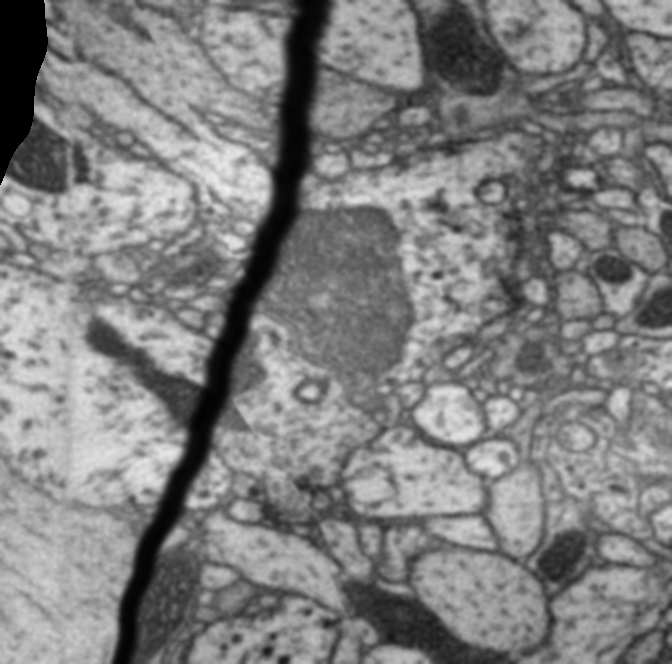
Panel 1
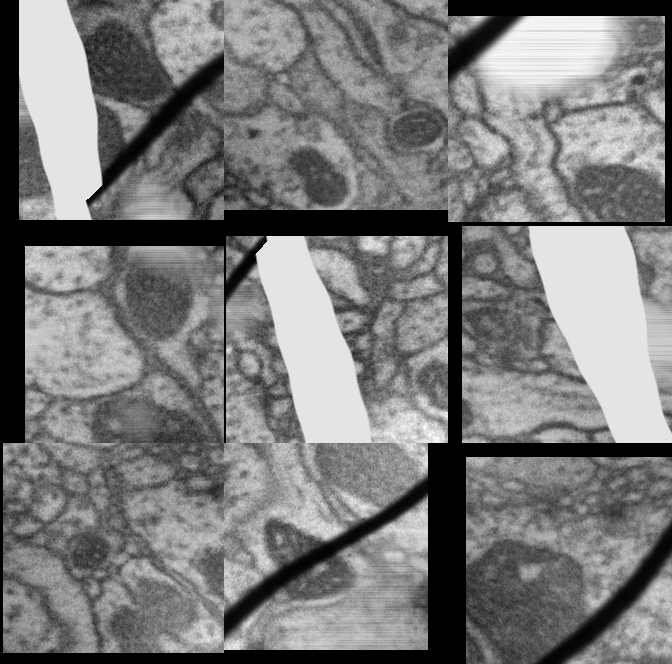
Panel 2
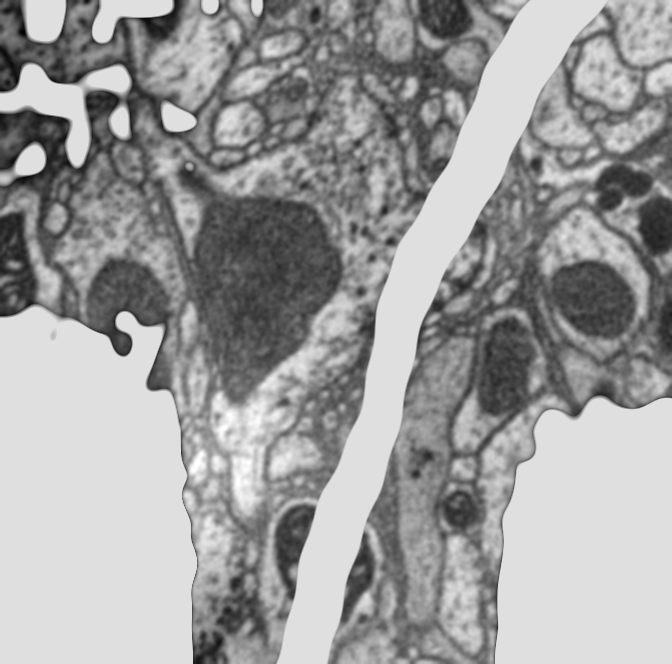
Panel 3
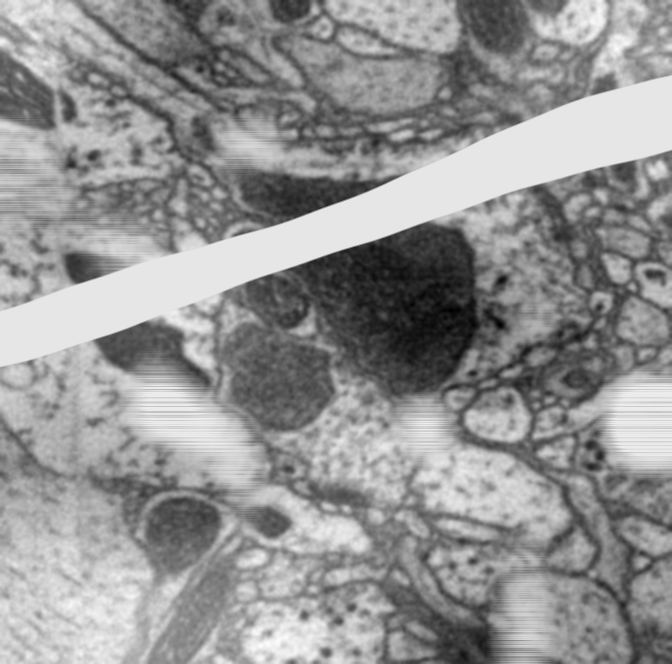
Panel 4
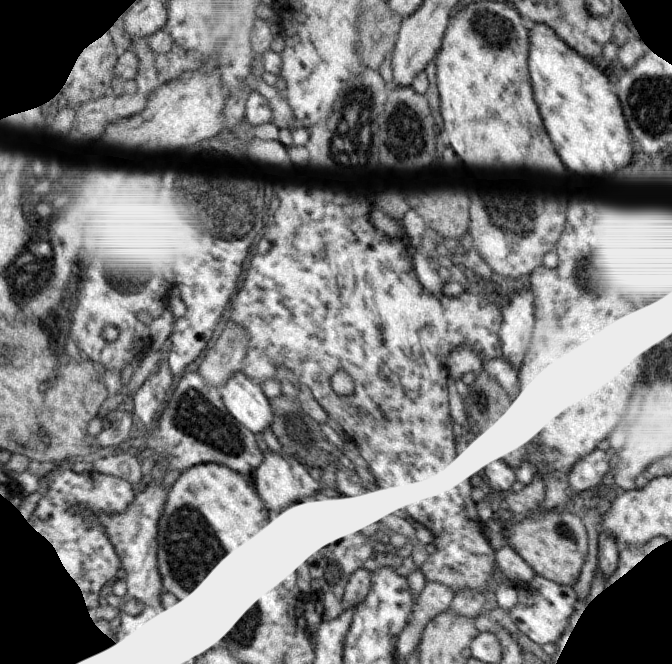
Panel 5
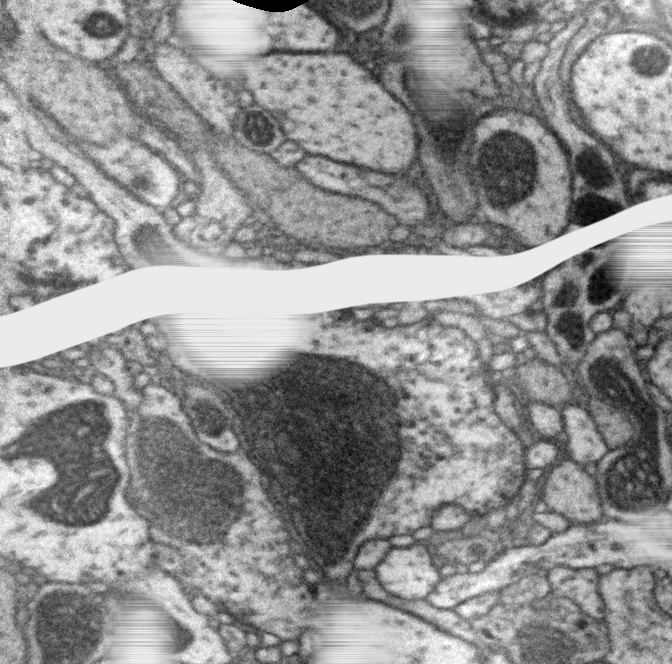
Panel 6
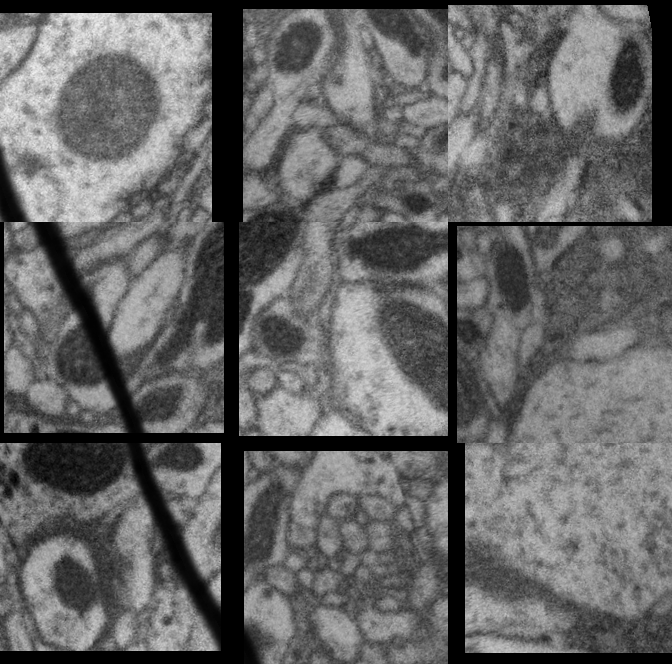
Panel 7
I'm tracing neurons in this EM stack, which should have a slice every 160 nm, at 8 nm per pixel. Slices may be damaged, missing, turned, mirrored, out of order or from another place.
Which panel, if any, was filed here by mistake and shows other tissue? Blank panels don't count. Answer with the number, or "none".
7

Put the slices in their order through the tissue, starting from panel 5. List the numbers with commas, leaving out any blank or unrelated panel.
5, 2, 3, 6, 4, 1

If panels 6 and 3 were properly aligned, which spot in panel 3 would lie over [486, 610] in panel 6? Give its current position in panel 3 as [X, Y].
[273, 39]

